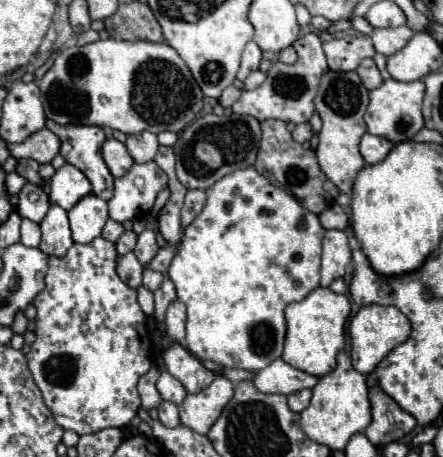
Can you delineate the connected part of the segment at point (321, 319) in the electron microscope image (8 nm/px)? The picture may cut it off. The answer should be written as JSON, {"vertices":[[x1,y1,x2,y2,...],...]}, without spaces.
{"vertices":[[319,286,307,298,293,302,285,308,287,320,287,334,285,334,285,348,283,360,297,370,307,374,323,376,335,368,335,356,345,346,345,322,351,314,351,304,347,296,335,294,329,288]]}

